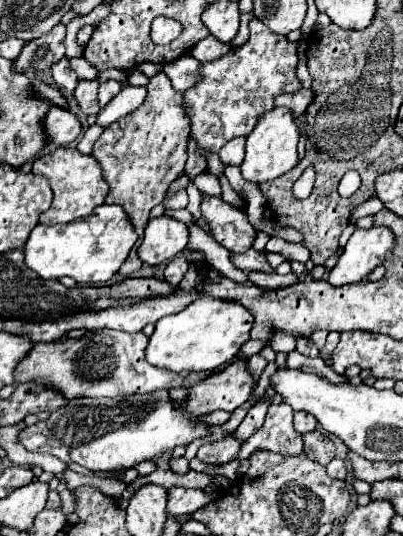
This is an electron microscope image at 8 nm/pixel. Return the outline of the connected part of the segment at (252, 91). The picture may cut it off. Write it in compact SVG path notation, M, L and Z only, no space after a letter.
M254 18L250 22L248 42L242 46L230 48L228 54L224 54L212 62L204 62L198 70L200 80L196 82L196 86L192 86L190 90L184 92L184 106L186 106L186 114L190 118L190 138L196 140L198 152L202 156L204 156L204 152L218 152L228 140L242 136L242 134L250 134L254 130L254 126L258 124L258 118L274 108L274 98L278 94L298 92L302 88L302 82L296 76L296 66L298 66L296 42L290 42L282 34L270 32L270 28L266 28L266 24L262 24L260 20Z

